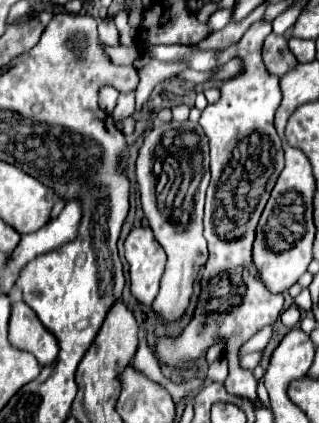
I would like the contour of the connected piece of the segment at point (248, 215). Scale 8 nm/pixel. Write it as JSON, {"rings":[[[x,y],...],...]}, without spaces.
{"rings":[[[251,25],[241,41],[235,47],[229,47],[231,59],[243,59],[243,71],[221,85],[219,103],[207,105],[199,117],[199,125],[203,127],[211,147],[211,183],[205,201],[209,261],[205,265],[205,277],[201,279],[201,295],[193,321],[179,337],[157,341],[157,353],[165,363],[189,369],[193,359],[205,355],[219,339],[225,339],[227,347],[223,355],[229,361],[225,387],[229,393],[249,399],[257,399],[257,379],[251,371],[243,371],[239,367],[237,351],[257,331],[275,323],[283,311],[283,295],[265,291],[251,261],[257,221],[279,173],[283,171],[281,139],[273,127],[273,115],[281,103],[279,79],[263,67],[261,43],[249,39],[257,37],[263,41],[261,35],[263,31],[259,31],[257,25]]]}

